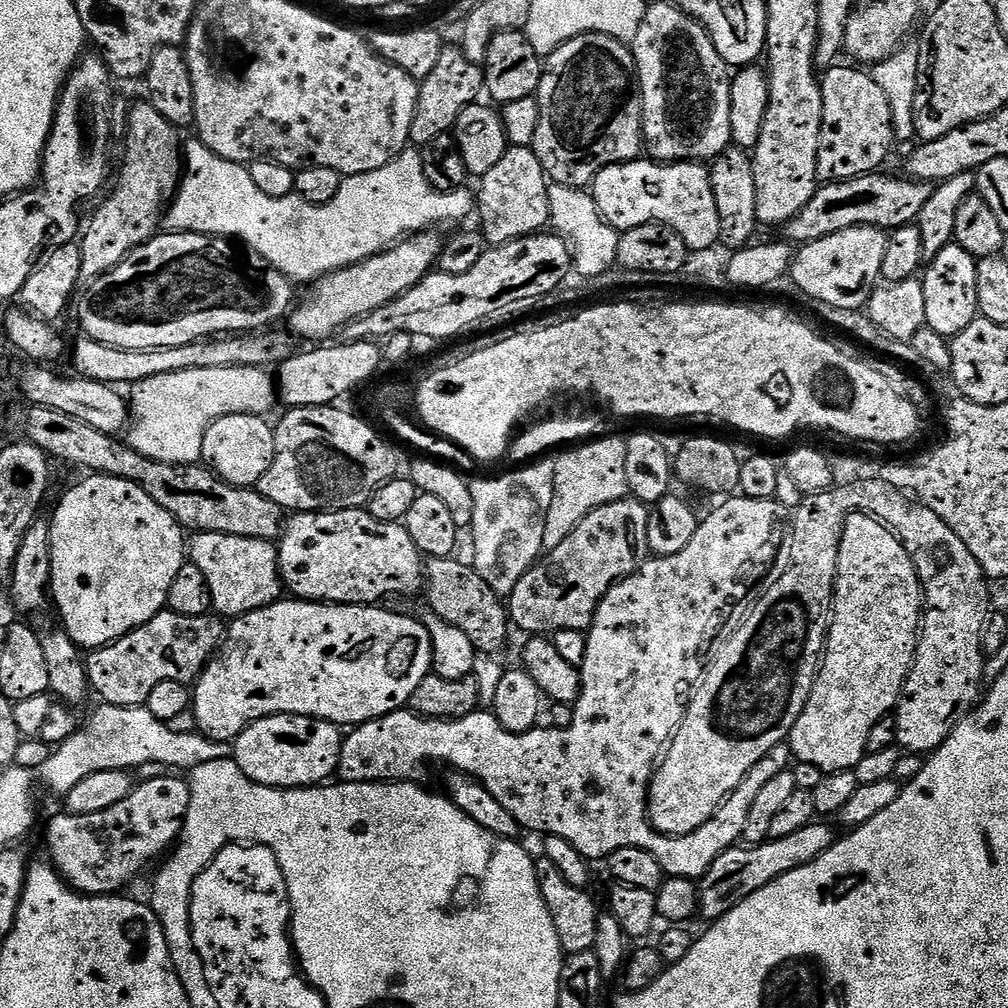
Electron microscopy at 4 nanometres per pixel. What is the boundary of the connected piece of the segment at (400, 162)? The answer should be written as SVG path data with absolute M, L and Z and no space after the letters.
M193 142L186 148L186 171L172 203L166 209L166 224L174 232L200 232L204 236L231 238L261 256L289 280L315 282L327 272L337 272L339 268L376 256L385 248L391 248L401 237L407 238L433 226L440 226L436 224L464 220L471 212L473 215L473 193L471 196L467 187L459 188L457 192L439 192L430 186L424 173L423 155L419 151L412 151L416 150L405 150L401 156L382 166L382 170L344 177L334 202L314 206L295 194L286 198L270 198L270 194L262 194L262 190L254 186L254 178L245 165L230 162L214 154L205 144Z

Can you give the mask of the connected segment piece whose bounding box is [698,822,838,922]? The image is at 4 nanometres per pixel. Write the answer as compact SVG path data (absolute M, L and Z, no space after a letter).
M813 822L802 826L802 830L787 838L767 839L762 844L727 848L699 881L699 915L704 915L708 922L720 920L730 910L734 910L738 902L762 890L762 886L770 886L770 882L782 878L782 874L790 874L790 870L798 870L798 866L806 866L826 854L826 850L830 850L830 846L838 839L838 832L828 824L831 823Z

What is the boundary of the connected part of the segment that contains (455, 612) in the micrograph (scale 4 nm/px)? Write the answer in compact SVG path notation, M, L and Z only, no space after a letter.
M432 558L426 564L426 596L428 592L427 607L432 612L442 617L452 626L456 626L459 630L470 638L470 642L476 647L477 653L493 653L500 654L504 647L508 644L508 628L510 629L510 617L508 609L502 596L496 593L486 584L486 582L478 575L471 563L456 560L457 558Z

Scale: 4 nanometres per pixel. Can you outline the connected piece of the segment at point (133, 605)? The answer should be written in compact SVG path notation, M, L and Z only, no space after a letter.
M99 474L85 475L85 480L80 480L60 501L56 504L56 513L50 516L48 529L50 530L50 570L52 571L52 582L50 585L50 600L60 611L59 623L64 631L70 634L70 638L82 650L95 650L105 648L107 644L113 644L126 634L130 634L136 628L140 628L150 618L154 618L159 612L165 611L170 594L170 586L174 582L178 570L186 563L186 532L181 528L170 513L162 510L146 490L142 490L134 482L126 482L122 478L113 476L101 476Z

